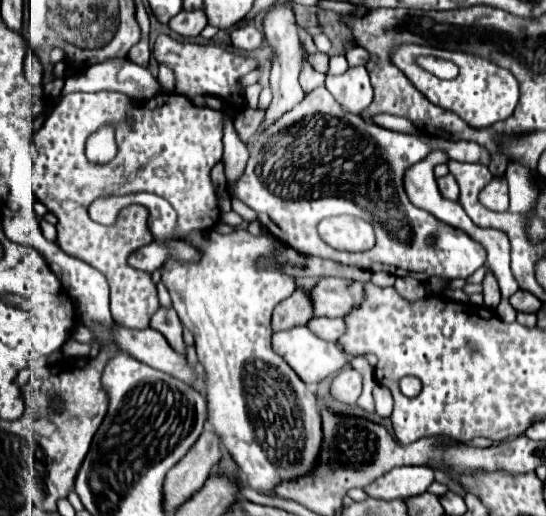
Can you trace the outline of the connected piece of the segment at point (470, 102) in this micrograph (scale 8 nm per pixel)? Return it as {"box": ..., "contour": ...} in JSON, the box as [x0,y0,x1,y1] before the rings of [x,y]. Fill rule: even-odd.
{"box":[398,44,518,128],"contour":[[[410,44],[410,46],[398,46],[398,68],[402,68],[402,72],[410,78],[410,82],[430,102],[434,102],[434,104],[438,104],[446,110],[456,112],[458,116],[462,116],[474,128],[490,126],[494,122],[508,118],[518,104],[518,80],[512,76],[512,72],[498,68],[492,62],[482,60],[478,56],[468,56],[468,54],[462,54],[462,52],[450,52],[450,50]],[[418,56],[438,56],[438,58],[450,60],[460,68],[460,72],[454,80],[440,80],[440,78],[432,76],[430,72],[426,72],[422,66],[416,64]]]}

